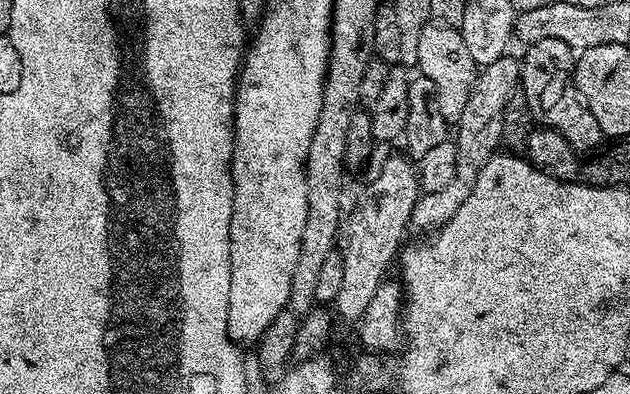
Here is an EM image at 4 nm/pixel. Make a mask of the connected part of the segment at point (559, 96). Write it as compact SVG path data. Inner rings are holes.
M537 40L526 47L527 55L521 58L521 93L529 104L529 112L532 119L539 126L547 126L550 130L561 132L565 140L575 150L580 152L590 152L599 149L604 145L605 135L601 132L601 124L593 117L593 112L589 112L587 105L583 103L583 98L575 87L575 60L576 51L571 49L565 40Z

